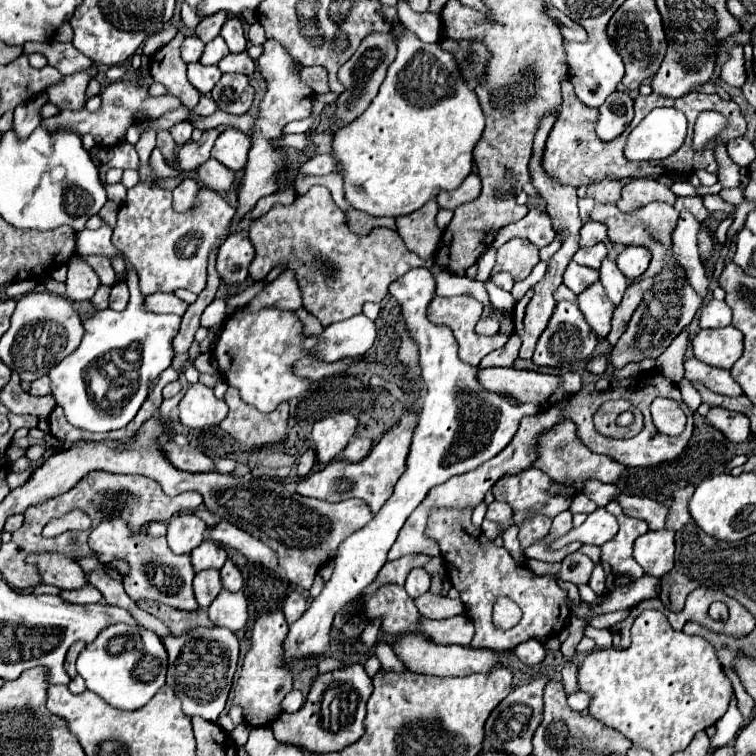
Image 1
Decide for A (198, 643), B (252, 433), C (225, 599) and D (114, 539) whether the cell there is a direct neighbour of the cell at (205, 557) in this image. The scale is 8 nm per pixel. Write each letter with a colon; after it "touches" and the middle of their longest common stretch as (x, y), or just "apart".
A: apart
B: apart
C: apart
D: touches (191, 563)

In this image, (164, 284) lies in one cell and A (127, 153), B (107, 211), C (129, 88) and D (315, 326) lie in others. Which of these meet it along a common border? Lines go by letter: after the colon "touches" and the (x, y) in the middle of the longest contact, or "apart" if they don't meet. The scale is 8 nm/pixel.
A: touches (138, 156)
B: touches (117, 218)
C: touches (138, 113)
D: apart

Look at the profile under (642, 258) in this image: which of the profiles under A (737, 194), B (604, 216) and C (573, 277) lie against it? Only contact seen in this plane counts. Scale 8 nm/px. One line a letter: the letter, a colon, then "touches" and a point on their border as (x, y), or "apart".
A: apart
B: touches (649, 257)
C: apart

